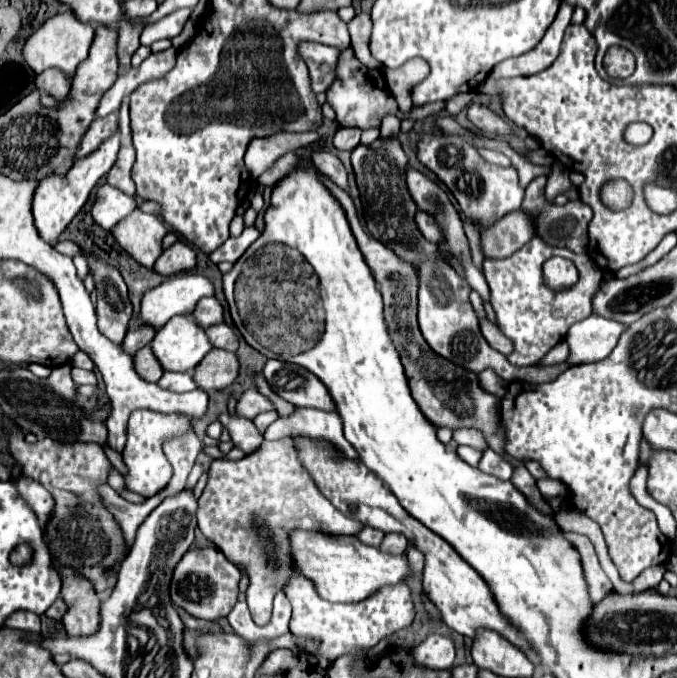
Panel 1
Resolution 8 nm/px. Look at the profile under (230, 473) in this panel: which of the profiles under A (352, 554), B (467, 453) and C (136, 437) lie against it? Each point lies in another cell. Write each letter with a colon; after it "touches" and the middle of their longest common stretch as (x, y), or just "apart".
A: touches (311, 530)
B: apart
C: apart

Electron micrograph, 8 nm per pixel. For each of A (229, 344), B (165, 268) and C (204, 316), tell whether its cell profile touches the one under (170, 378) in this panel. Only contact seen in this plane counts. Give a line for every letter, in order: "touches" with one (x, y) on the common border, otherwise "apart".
A: apart
B: apart
C: apart

